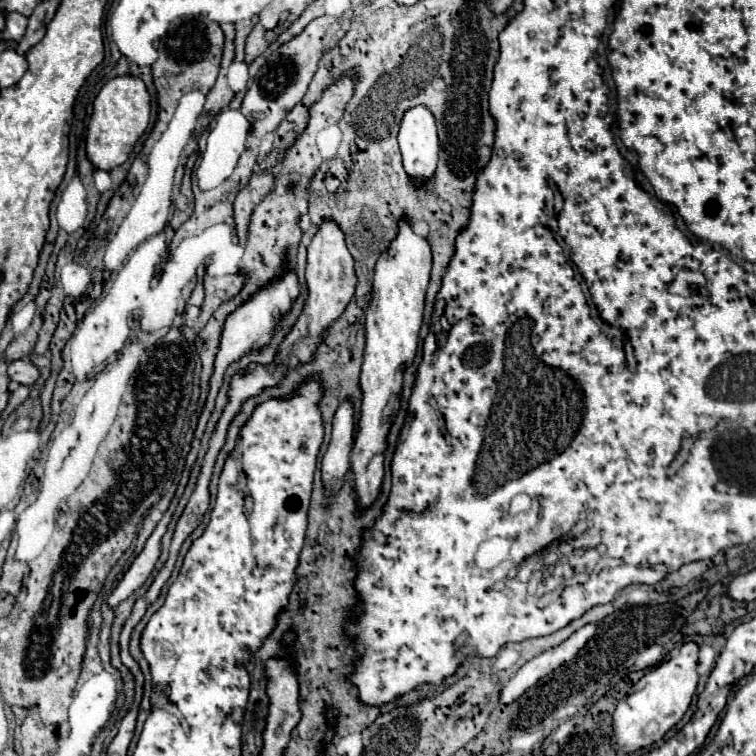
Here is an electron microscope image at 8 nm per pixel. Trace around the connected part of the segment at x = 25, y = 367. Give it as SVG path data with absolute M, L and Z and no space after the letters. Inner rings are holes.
M29 357L15 359L9 363L9 377L21 385L33 385L39 379L39 367L35 367Z

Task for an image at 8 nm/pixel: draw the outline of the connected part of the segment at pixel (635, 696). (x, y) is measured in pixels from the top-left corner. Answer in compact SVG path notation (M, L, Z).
M685 643L677 655L653 667L649 673L645 673L617 703L613 711L613 729L611 729L611 743L617 751L635 753L637 749L649 747L681 721L681 717L691 705L699 681L697 655L699 647L695 643Z

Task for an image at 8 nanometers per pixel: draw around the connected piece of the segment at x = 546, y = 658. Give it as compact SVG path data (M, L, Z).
M585 625L581 627L577 633L573 633L567 641L563 641L561 645L533 657L531 661L527 661L517 675L501 689L499 693L499 701L503 705L509 705L513 701L517 701L529 687L533 687L539 679L543 679L545 675L553 673L557 667L561 667L563 663L571 661L579 649L583 649L587 645L587 641L595 635L595 625Z

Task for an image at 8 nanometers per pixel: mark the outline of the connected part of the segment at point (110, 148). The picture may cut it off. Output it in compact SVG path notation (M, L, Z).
M123 75L107 81L95 97L95 111L87 127L87 159L103 171L123 165L151 119L151 97L139 77Z

